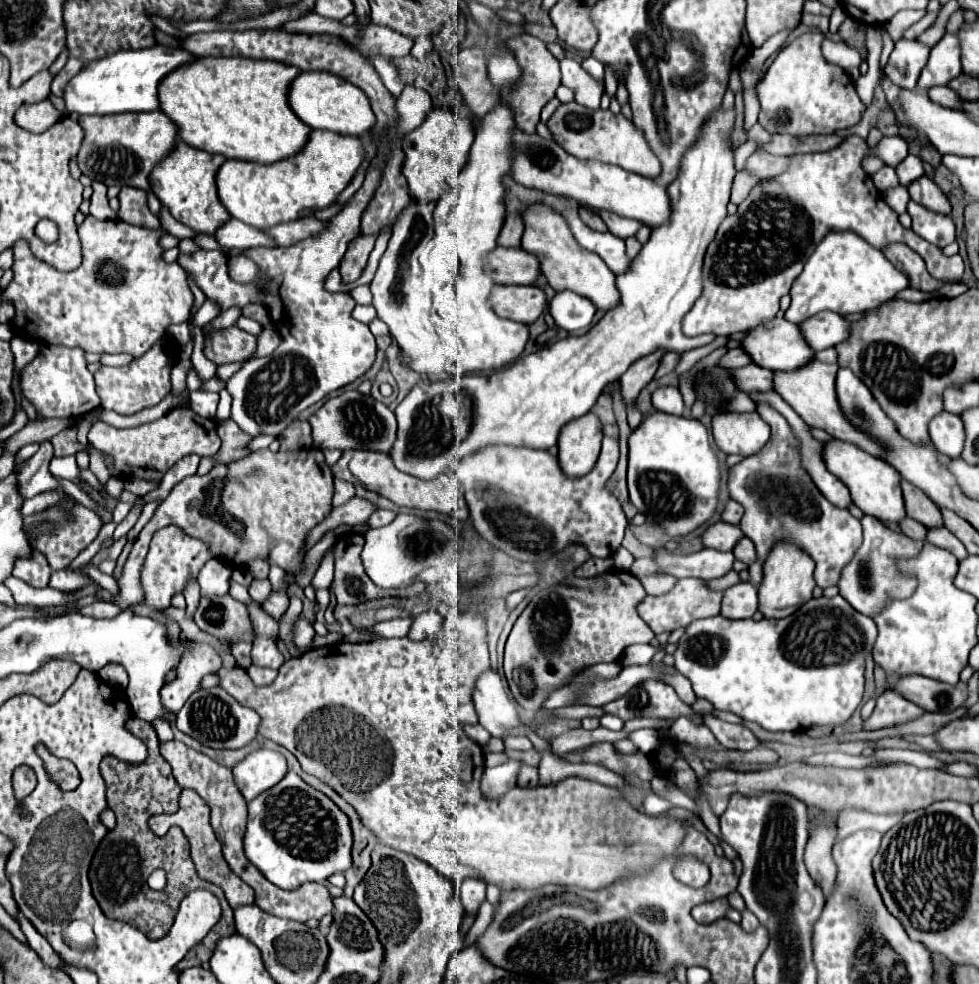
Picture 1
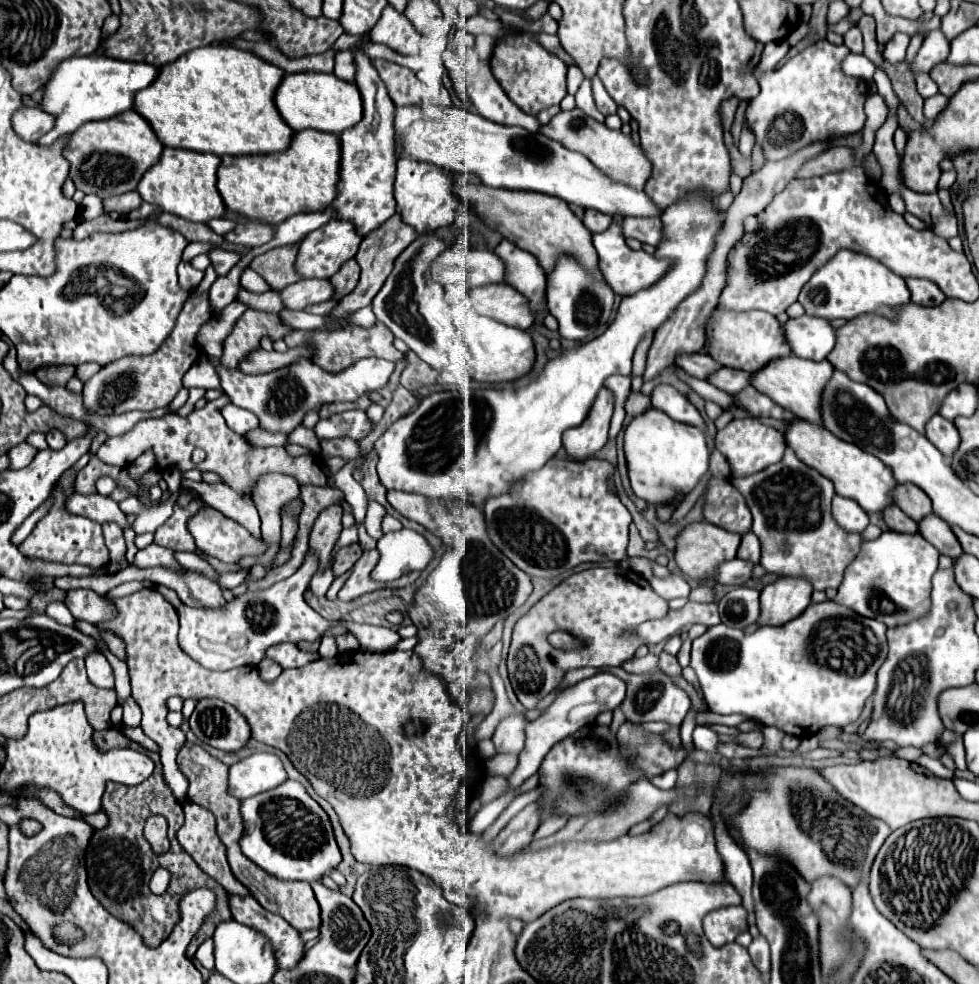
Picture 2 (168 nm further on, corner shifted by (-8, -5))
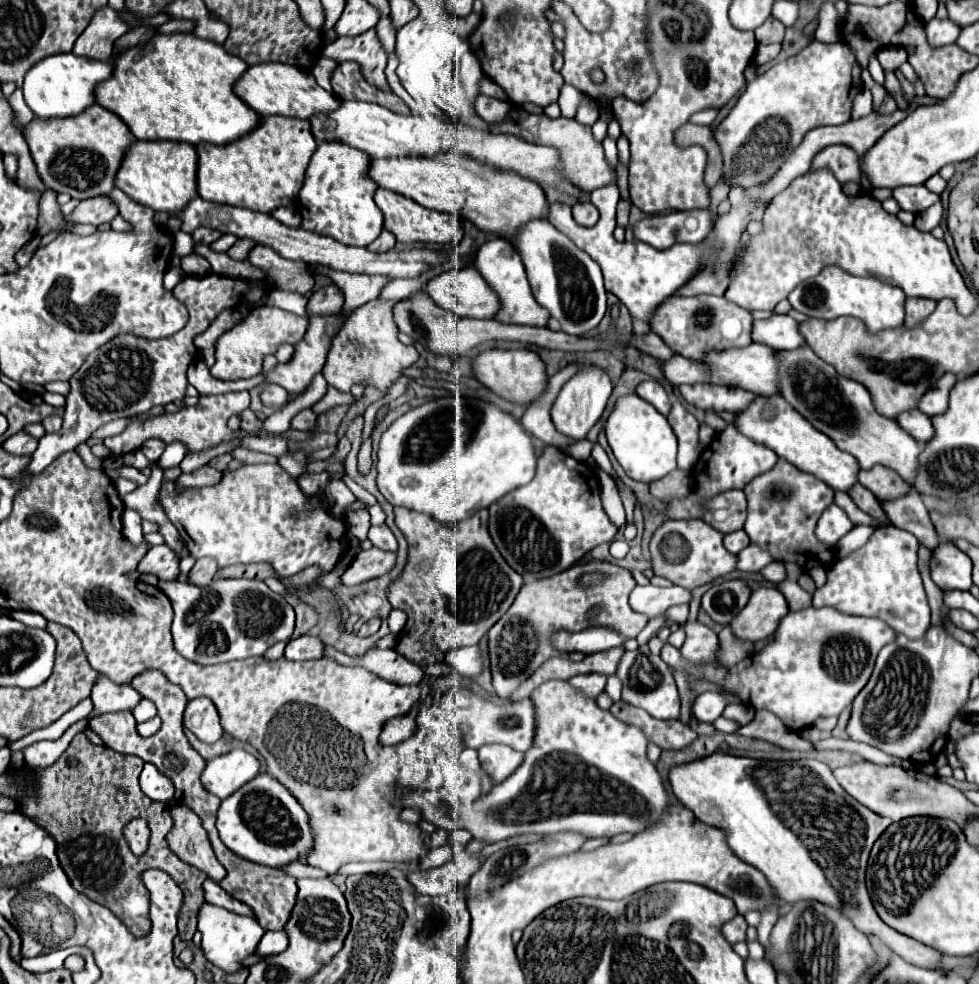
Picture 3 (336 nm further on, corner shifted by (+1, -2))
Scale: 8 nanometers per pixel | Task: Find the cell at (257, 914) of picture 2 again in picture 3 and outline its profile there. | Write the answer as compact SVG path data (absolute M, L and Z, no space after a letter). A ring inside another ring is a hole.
M205 880L205 882L203 882L203 888L205 888L205 898L207 898L209 904L217 904L217 906L221 906L221 908L227 908L227 910L235 912L235 914L243 914L243 916L251 916L251 918L255 916L255 912L253 912L247 904L235 900L235 898L233 898L231 894L227 894L217 882Z

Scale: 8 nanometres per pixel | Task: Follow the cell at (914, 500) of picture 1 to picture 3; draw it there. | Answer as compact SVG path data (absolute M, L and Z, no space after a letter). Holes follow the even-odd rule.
M883 466L871 468L871 470L861 470L859 482L865 488L869 488L881 502L901 498L909 492L903 478L897 472L891 472L889 468L883 468Z

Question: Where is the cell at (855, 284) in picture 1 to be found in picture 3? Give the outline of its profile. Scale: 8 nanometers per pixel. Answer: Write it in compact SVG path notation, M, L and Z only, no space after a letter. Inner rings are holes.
M825 266L817 276L801 282L789 294L789 302L793 310L803 312L811 318L833 320L839 316L855 316L863 320L871 332L877 332L883 328L897 328L905 318L905 312L903 312L905 292L899 286L887 284L879 278L853 276L839 266Z

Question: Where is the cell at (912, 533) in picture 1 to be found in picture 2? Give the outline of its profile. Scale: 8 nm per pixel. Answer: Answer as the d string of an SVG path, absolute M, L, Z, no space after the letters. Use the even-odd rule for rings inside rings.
M890 505L882 511L882 519L888 525L888 529L898 531L898 533L916 533L918 525L916 521L912 521L908 515L904 515L904 511L900 511L896 505Z

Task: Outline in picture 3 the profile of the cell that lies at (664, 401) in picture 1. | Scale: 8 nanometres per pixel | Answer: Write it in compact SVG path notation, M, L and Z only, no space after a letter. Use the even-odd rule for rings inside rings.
M655 380L641 382L637 386L637 396L647 400L649 404L653 404L663 416L667 416L671 412L671 398L669 398L667 390L659 382L655 382Z

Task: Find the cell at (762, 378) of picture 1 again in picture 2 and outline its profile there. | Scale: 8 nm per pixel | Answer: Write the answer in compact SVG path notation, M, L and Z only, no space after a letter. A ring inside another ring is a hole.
M722 367L722 369L714 371L714 373L710 373L710 375L706 377L706 381L712 383L714 387L720 387L720 389L726 391L728 395L734 395L734 393L738 393L740 389L744 389L746 385L750 385L750 373Z

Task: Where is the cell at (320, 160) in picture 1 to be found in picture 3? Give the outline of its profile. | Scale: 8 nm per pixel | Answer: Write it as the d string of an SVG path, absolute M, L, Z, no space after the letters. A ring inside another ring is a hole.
M263 116L257 130L237 142L231 142L231 146L197 144L199 194L209 202L241 206L267 214L281 206L291 206L303 188L305 170L315 148L317 142L307 120Z

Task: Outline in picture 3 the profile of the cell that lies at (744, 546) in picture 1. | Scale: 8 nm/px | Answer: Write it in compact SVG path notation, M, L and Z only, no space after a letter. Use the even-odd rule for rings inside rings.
M737 530L737 532L731 532L731 534L725 534L725 548L731 554L739 554L749 544L751 542L749 542L749 536L745 534L745 530Z

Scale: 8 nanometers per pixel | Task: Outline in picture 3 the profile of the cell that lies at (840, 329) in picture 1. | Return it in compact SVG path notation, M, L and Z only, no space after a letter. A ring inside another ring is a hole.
M773 314L767 320L755 320L755 342L767 344L775 350L797 350L805 346L805 338L799 332L799 322L791 316Z

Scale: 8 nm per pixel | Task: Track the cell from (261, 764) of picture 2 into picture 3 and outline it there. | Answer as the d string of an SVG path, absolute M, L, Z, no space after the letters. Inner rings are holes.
M231 750L223 756L209 760L203 770L203 786L219 796L229 798L231 792L237 792L241 786L251 782L261 770L261 762L247 750Z

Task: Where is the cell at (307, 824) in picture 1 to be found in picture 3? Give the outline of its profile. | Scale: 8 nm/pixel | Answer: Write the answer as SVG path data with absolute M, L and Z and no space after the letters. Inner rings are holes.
M259 774L251 784L245 784L239 792L221 802L217 830L231 852L249 862L271 868L285 868L295 860L303 860L313 850L313 830L307 812L271 774Z

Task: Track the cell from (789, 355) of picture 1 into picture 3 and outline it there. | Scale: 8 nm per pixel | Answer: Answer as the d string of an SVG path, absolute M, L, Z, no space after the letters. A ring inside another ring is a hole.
M671 296L659 304L655 316L651 318L651 330L659 334L677 354L691 360L705 360L711 350L729 350L729 348L745 348L751 344L751 328L753 316L749 310L721 298L721 296L695 296L681 298Z

